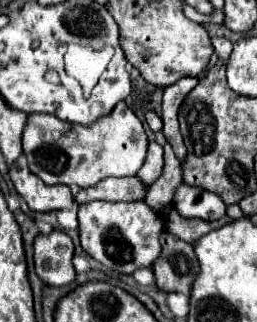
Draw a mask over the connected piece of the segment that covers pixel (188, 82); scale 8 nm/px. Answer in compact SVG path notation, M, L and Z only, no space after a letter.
M186 77L180 79L178 83L166 87L164 91L164 99L162 99L162 121L164 121L164 135L170 141L170 145L174 147L174 153L180 161L186 159L188 151L186 145L182 141L182 135L178 131L178 109L182 105L182 101L186 99L186 95L196 87L200 79L198 77Z

